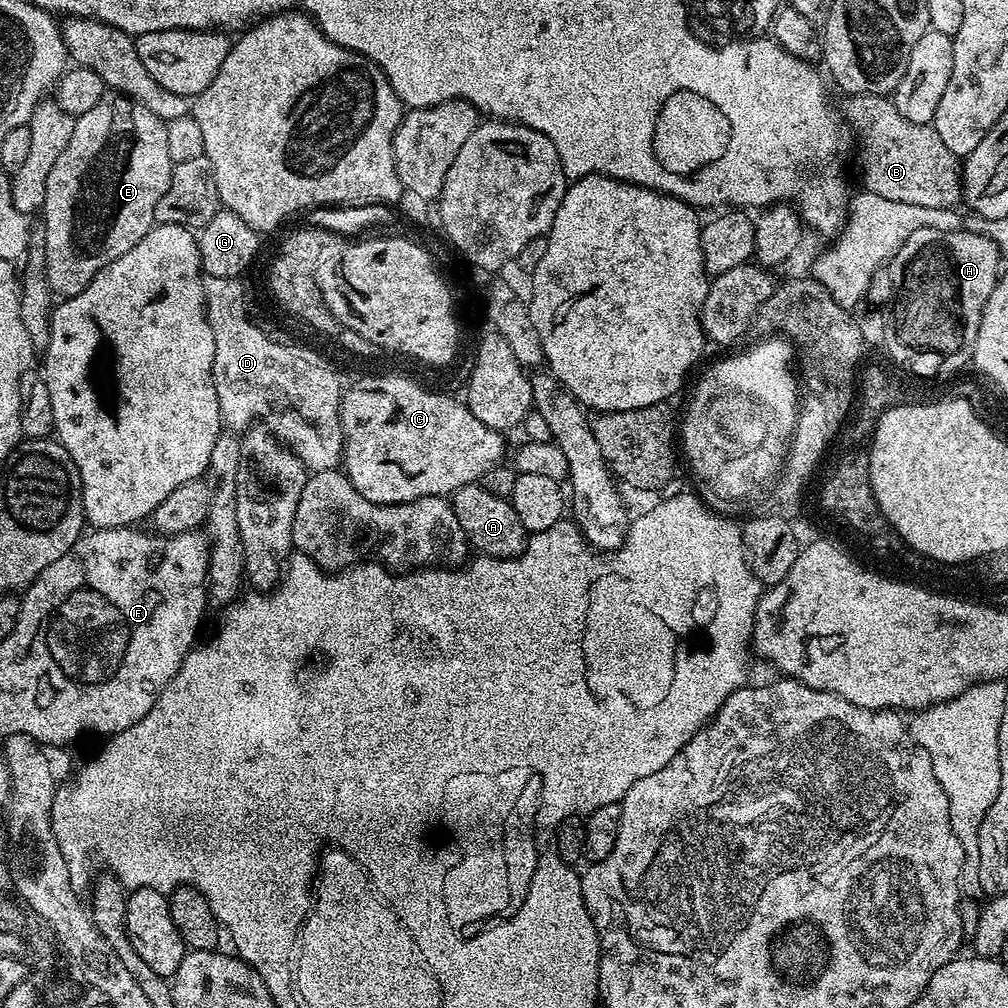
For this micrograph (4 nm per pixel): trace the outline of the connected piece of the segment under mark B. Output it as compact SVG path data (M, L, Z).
M848 94L843 99L839 111L847 127L852 127L860 139L860 176L867 191L913 206L955 209L961 203L961 161L946 150L931 124L906 122L898 114L895 99L888 96Z

